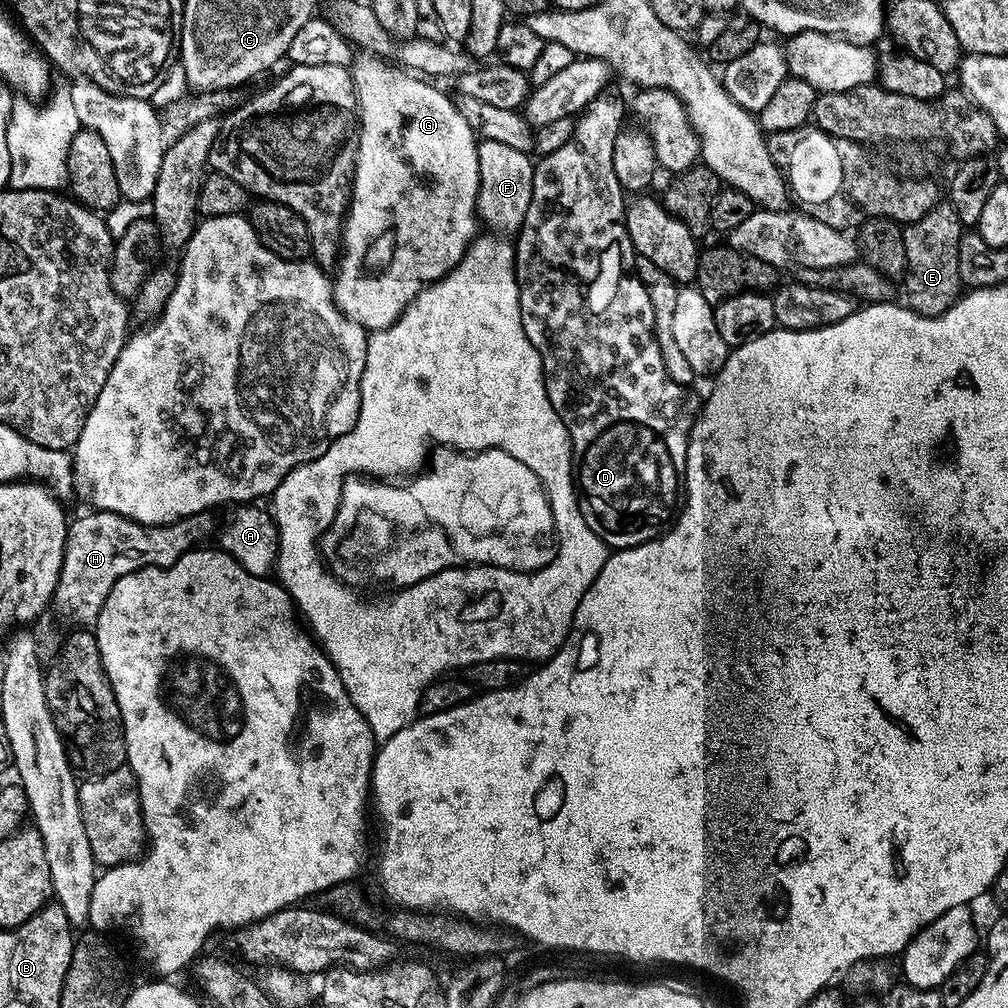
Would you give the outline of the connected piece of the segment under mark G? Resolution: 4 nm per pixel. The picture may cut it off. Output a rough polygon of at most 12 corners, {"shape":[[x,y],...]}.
{"shape":[[352,72],[356,165],[332,280],[388,328],[478,235],[455,99]]}

